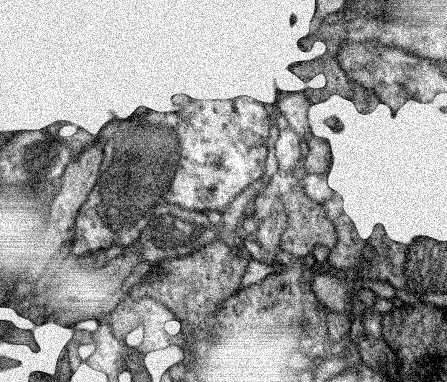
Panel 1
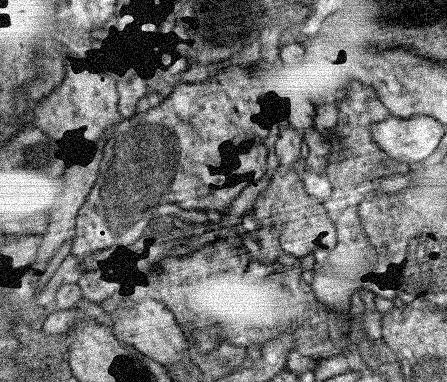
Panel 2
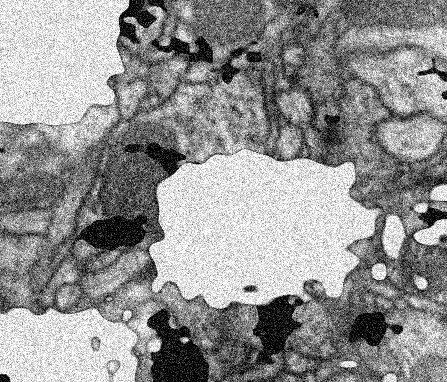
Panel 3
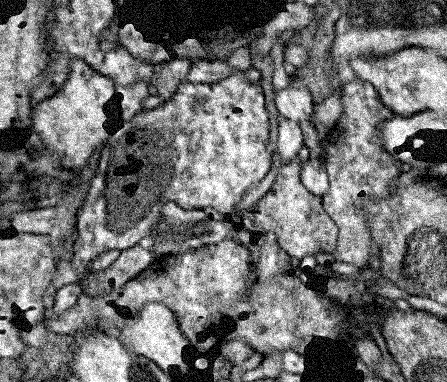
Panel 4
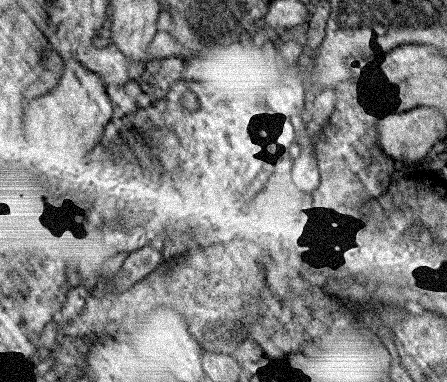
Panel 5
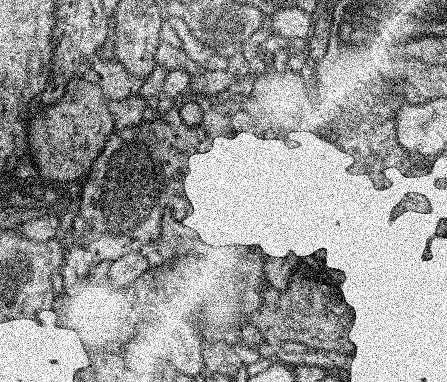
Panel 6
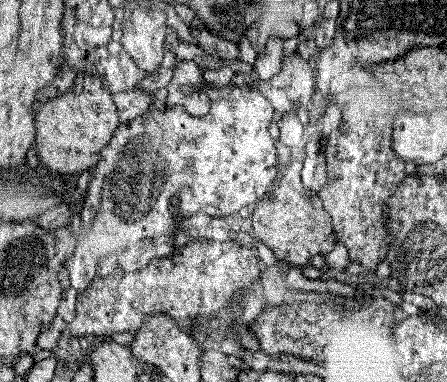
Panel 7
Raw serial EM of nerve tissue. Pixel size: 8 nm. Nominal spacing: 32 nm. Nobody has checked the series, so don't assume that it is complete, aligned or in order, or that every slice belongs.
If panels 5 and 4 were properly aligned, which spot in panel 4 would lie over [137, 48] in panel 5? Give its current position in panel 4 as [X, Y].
[145, 51]

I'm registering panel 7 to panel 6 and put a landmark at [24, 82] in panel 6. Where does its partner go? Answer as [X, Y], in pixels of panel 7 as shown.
[30, 72]

